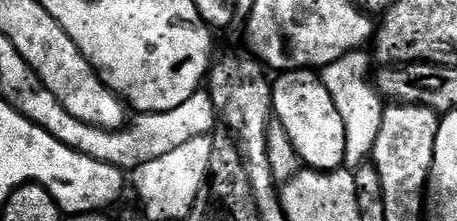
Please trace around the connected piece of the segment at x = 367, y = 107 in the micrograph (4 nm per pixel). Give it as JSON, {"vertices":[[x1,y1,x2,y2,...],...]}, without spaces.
{"vertices":[[365,49,353,50,340,60,323,67,320,77,344,120,344,166,353,172,371,161,376,148,376,136,380,136,380,124,384,120,384,99,372,81,372,58]]}

